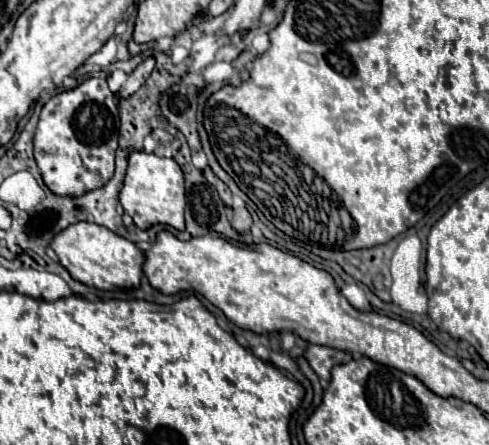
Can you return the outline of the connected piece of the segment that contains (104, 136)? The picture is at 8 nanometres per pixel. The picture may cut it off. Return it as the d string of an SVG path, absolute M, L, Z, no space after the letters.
M92 77L76 89L64 91L52 97L40 113L40 121L34 135L34 159L40 169L44 185L60 197L80 197L86 191L98 189L108 183L114 173L114 153L118 149L118 99L108 89L106 79Z

